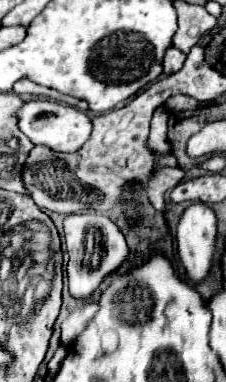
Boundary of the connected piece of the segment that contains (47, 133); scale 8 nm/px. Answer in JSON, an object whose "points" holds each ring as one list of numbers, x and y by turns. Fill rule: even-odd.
{"points":[[30,100,26,102,20,112,18,112,18,126,20,130,32,140,32,144,40,144,46,146,54,152,78,152,78,148,82,148,82,144,90,138,92,132,92,120,88,118,88,114,84,114,82,110,76,110,72,106,64,106,52,100]]}

